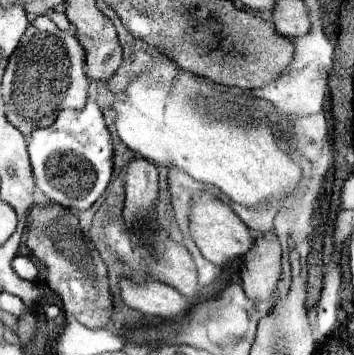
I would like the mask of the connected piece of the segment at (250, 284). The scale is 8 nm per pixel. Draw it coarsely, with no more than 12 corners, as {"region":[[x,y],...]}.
{"region":[[268,232],[244,254],[250,300],[268,300],[280,276],[280,244]]}

